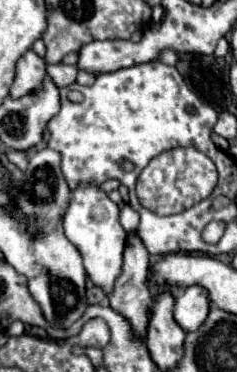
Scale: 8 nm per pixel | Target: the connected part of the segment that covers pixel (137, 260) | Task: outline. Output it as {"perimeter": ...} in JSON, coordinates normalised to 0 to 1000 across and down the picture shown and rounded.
{"perimeter":[[[544,626],[536,653],[527,653],[527,675],[519,675],[519,734],[485,755],[485,782],[460,793],[460,809],[468,809],[468,825],[485,836],[502,836],[527,858],[553,858],[553,874],[570,879],[570,895],[586,906],[612,906],[629,820],[637,820],[637,793],[629,793],[629,772],[620,772],[629,745],[620,739],[629,739],[629,680],[620,680],[603,648],[586,642],[586,632]]]}

